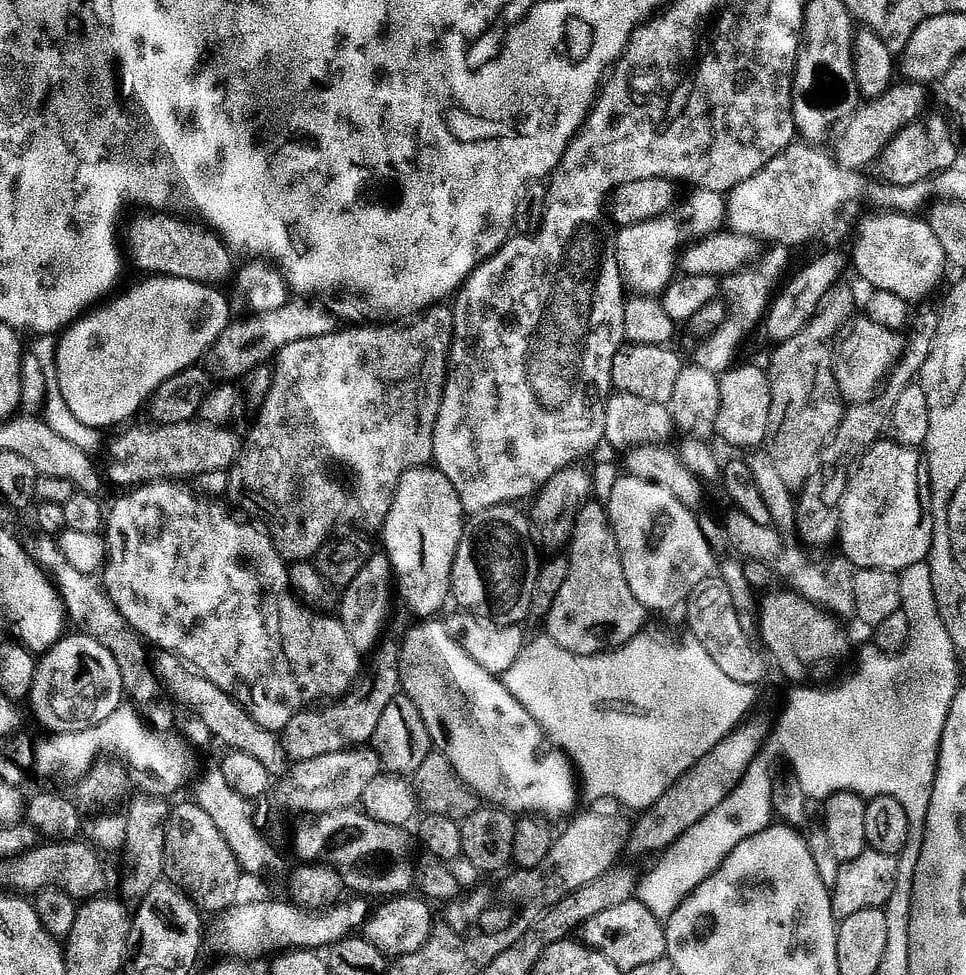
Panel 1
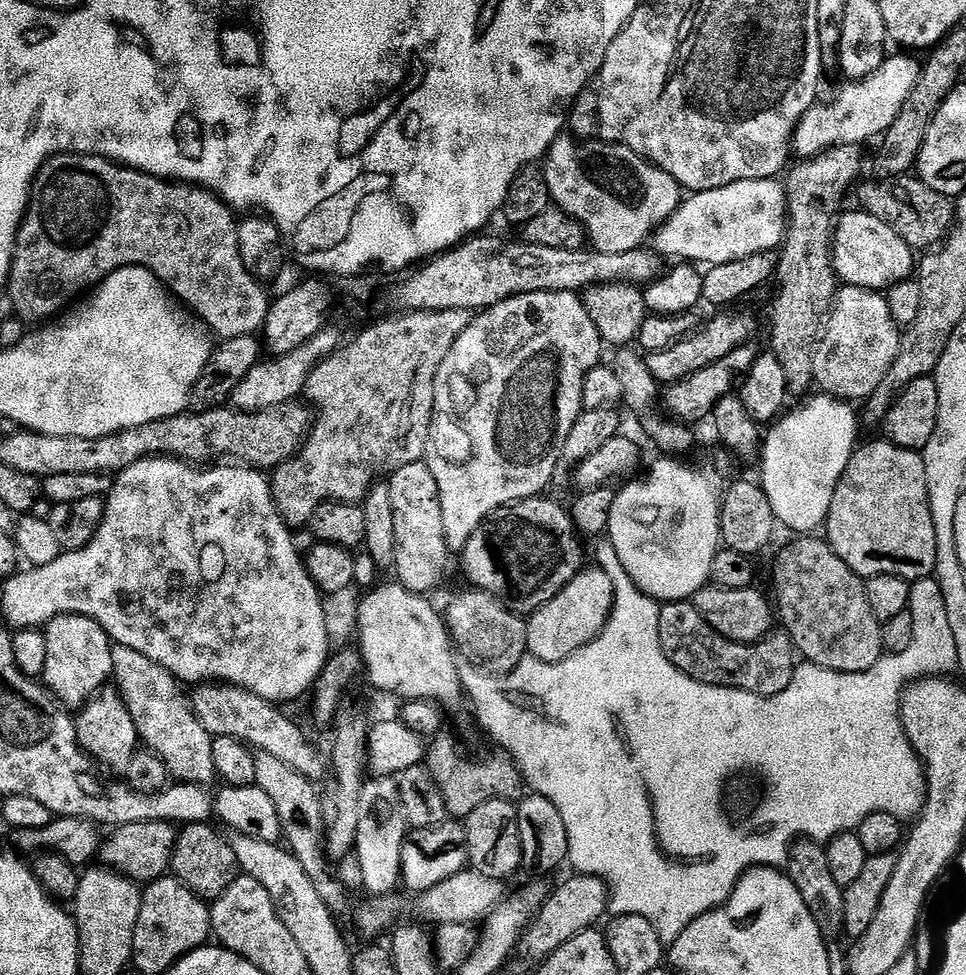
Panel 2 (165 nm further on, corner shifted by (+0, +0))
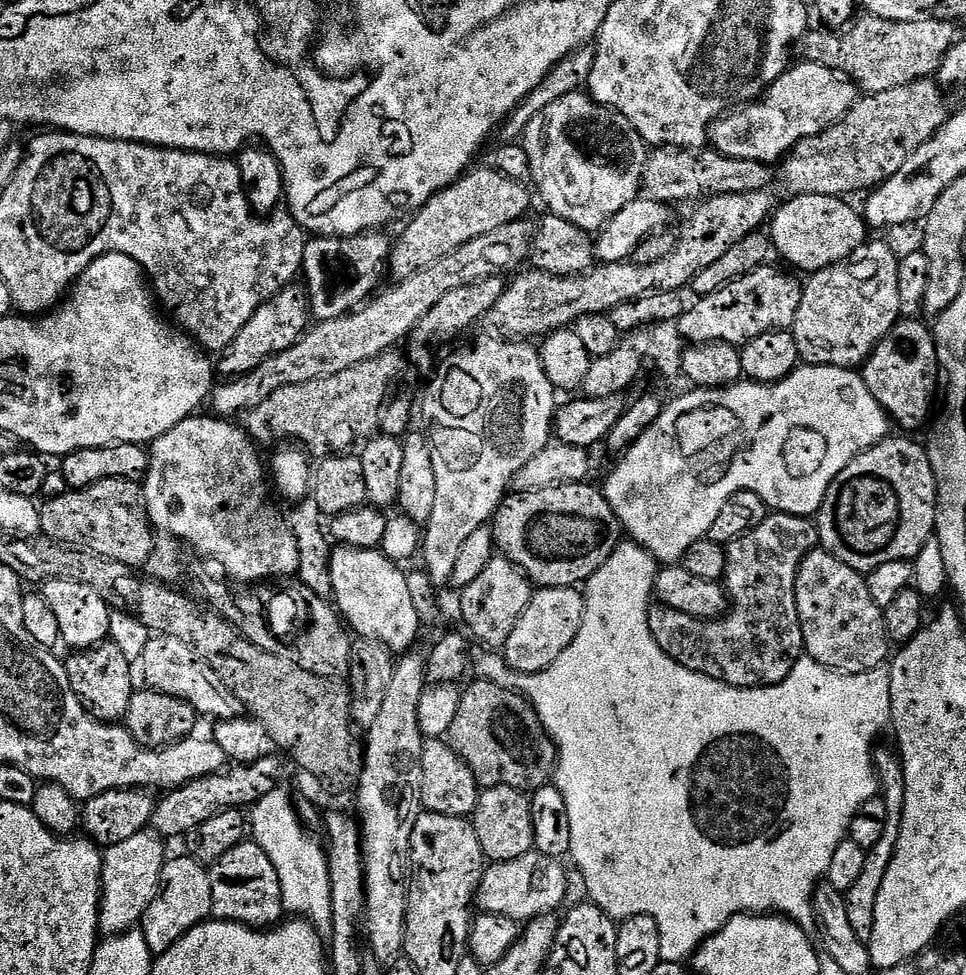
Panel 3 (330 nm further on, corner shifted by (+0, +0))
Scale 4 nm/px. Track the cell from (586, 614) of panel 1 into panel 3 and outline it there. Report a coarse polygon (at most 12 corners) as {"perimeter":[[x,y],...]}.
{"perimeter":[[575,587],[533,591],[502,655],[546,670],[582,626]]}

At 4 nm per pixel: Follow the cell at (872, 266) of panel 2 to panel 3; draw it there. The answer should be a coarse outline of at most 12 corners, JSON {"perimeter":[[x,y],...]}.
{"perimeter":[[797,195],[771,217],[771,247],[804,274],[865,247],[839,196]]}

